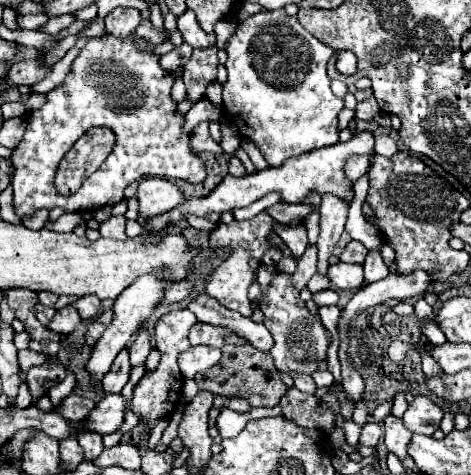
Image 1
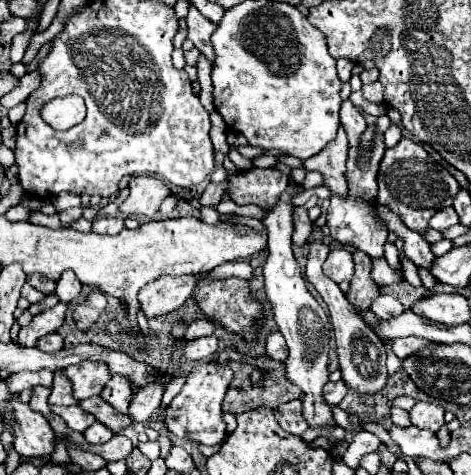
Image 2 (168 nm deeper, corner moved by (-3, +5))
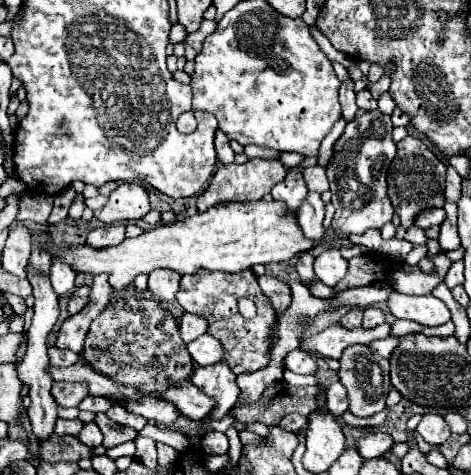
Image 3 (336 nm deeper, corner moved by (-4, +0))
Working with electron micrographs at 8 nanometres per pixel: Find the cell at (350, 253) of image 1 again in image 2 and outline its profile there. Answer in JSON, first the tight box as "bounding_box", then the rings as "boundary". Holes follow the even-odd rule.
{"bounding_box":[345,252,379,312],"boundary":[[[355,252],[353,260],[355,260],[355,274],[351,278],[351,286],[345,292],[345,296],[357,312],[363,312],[363,310],[369,310],[373,298],[379,294],[379,288],[369,276],[371,274],[371,258],[363,252]]]}

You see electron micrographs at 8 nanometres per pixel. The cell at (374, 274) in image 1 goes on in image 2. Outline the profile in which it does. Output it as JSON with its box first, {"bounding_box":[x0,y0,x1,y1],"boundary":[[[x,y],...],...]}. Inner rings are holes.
{"bounding_box":[327,124,387,258],"boundary":[[[369,124],[363,132],[363,138],[359,138],[359,146],[351,146],[347,152],[347,198],[333,196],[331,206],[327,208],[327,226],[331,230],[331,240],[353,244],[371,258],[383,256],[383,244],[387,242],[387,226],[383,226],[383,222],[379,222],[379,218],[371,214],[371,206],[367,206],[367,202],[377,202],[377,172],[385,150],[387,148],[383,134],[377,132],[377,124]]]}

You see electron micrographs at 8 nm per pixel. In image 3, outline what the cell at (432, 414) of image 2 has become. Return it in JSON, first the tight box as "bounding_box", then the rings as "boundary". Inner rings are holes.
{"bounding_box":[416,415,450,447],"boundary":[[[424,415],[416,427],[416,433],[432,447],[442,445],[450,437],[450,429],[442,415]]]}

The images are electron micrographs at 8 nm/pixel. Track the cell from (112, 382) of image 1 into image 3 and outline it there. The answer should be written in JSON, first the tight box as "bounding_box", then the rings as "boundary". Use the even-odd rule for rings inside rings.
{"bounding_box":[80,395,114,413],"boundary":[[[88,395],[82,403],[80,403],[80,409],[88,409],[92,413],[100,413],[100,411],[108,411],[114,403],[108,401],[108,397],[92,397]]]}

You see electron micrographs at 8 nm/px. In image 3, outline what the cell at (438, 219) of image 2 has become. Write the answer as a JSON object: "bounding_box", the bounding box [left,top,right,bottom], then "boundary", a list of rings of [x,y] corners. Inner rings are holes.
{"bounding_box":[416,209,446,229],"boundary":[[[432,209],[432,211],[424,211],[424,215],[420,215],[416,225],[422,227],[422,229],[428,229],[428,227],[434,227],[434,225],[442,225],[444,219],[446,219],[444,209]]]}

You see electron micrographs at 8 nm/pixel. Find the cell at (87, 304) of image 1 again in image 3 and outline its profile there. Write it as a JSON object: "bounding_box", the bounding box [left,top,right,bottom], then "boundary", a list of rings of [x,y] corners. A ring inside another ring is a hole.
{"bounding_box":[50,261,76,295],"boundary":[[[60,261],[52,263],[50,281],[52,281],[52,287],[58,295],[72,293],[74,291],[74,279],[76,279],[76,273],[72,271],[72,267],[68,267],[66,263],[60,263]]]}

